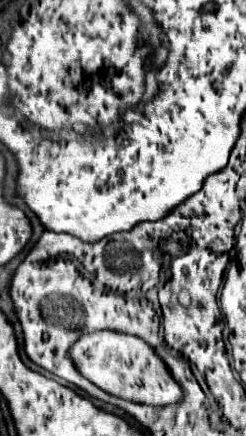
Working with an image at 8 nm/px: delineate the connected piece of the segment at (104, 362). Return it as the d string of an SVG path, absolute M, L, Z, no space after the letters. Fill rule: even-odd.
M105 329L81 333L81 337L71 345L69 355L75 369L87 381L91 381L103 391L109 391L115 397L151 407L177 405L183 399L183 387L171 377L165 361L159 357L159 353L155 353L151 345L147 345L147 341L135 335Z

